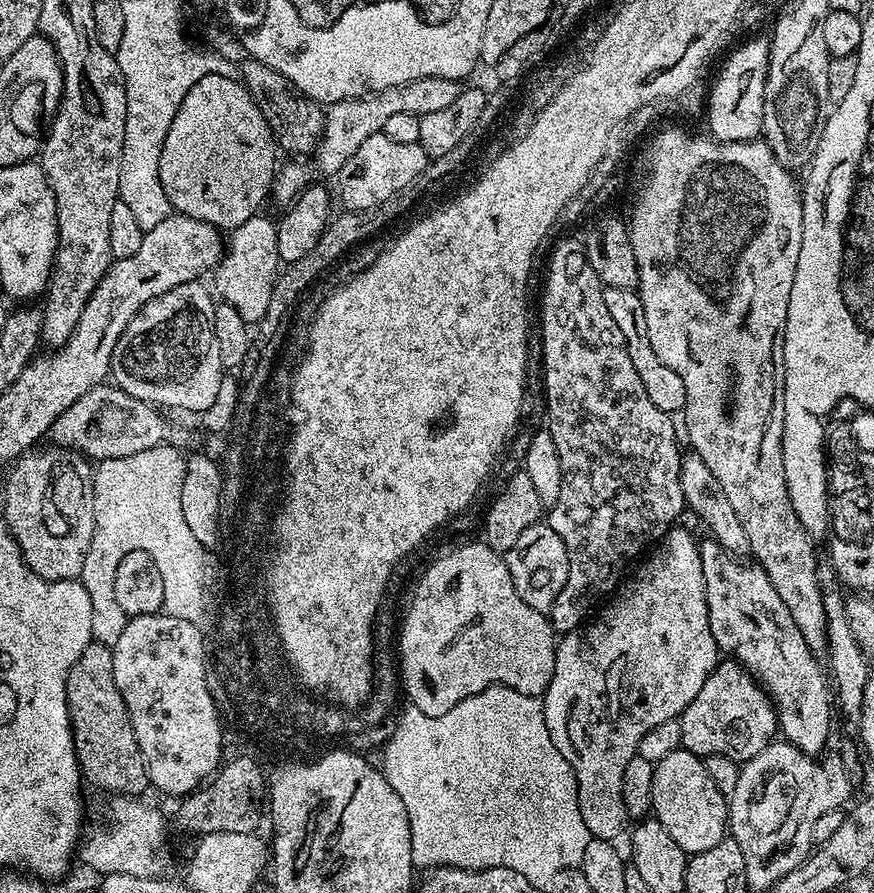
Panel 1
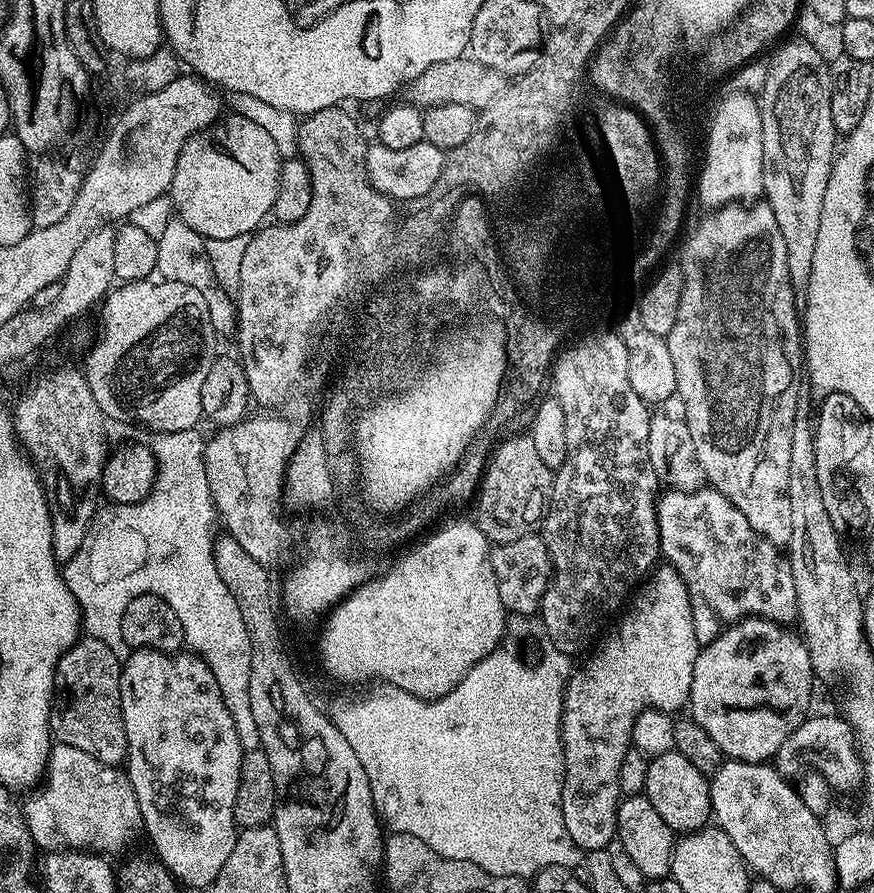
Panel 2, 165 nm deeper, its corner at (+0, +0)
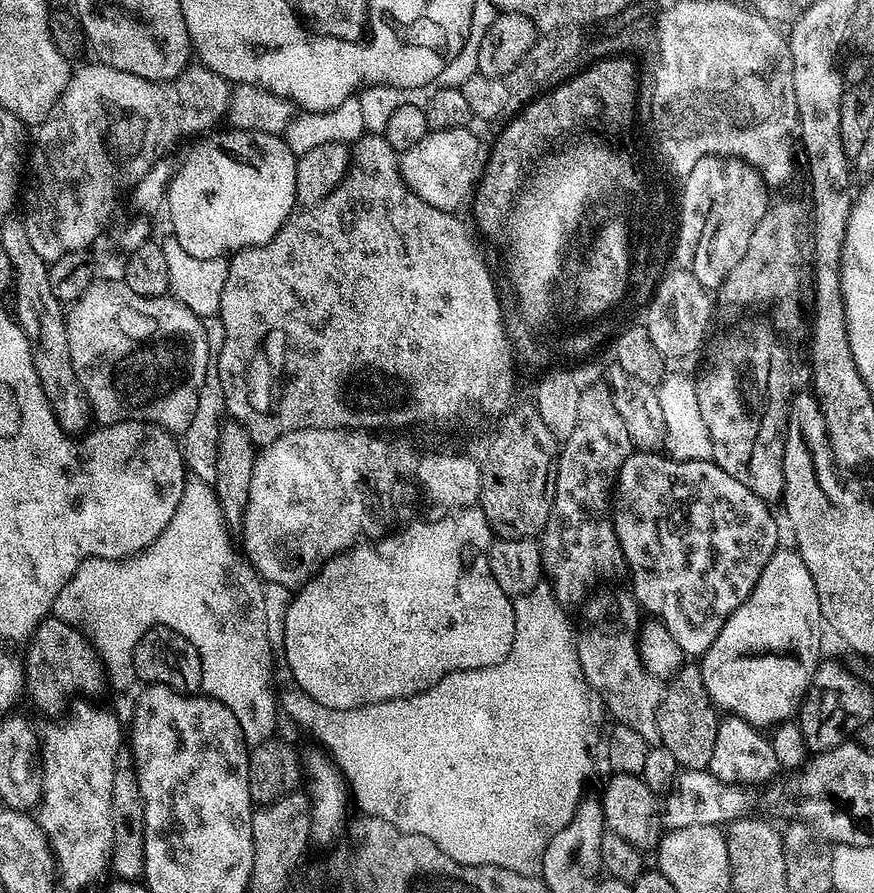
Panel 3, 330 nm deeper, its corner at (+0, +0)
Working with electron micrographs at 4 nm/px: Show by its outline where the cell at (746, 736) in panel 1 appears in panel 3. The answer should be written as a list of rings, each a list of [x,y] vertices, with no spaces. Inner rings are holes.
[[[781,547],[766,562],[766,570],[746,602],[726,618],[718,638],[698,660],[713,705],[761,730],[793,719],[796,707],[805,703],[804,695],[820,664],[818,590],[814,590],[814,578],[810,578],[800,553],[788,548]]]

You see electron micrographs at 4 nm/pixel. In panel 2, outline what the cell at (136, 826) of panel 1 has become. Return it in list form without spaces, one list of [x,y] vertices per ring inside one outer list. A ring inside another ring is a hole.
[[[58,743],[51,745],[42,786],[37,787],[32,794],[25,804],[23,802],[22,813],[25,825],[32,835],[33,845],[37,849],[44,848],[45,853],[61,850],[91,850],[96,854],[120,852],[135,842],[136,831],[139,833],[142,828],[138,798],[134,794],[134,786],[130,786],[127,771],[120,766],[98,762],[98,758],[90,758],[90,754],[77,750],[75,746]]]

